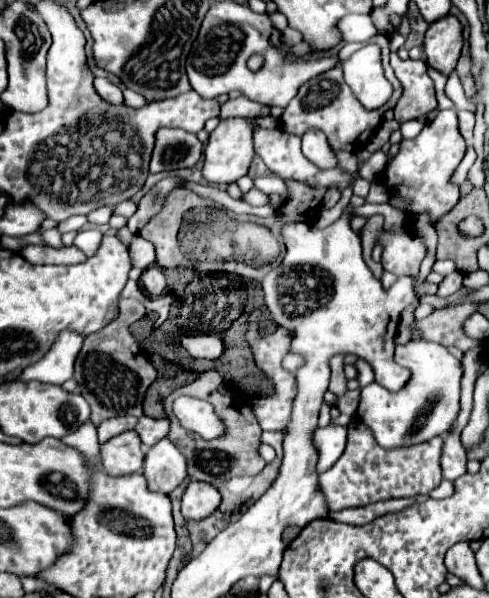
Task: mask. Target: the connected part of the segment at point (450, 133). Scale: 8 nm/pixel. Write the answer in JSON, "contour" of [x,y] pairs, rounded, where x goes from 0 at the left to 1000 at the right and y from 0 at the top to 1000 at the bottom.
{"contour":[[[902,184],[885,204],[877,204],[861,224],[845,234],[820,234],[816,258],[791,274],[779,291],[779,304],[808,304],[812,324],[836,338],[836,355],[877,355],[881,371],[914,358],[939,338],[939,311],[922,308],[918,298],[939,278],[955,254],[951,231],[939,221],[935,184]]]}

